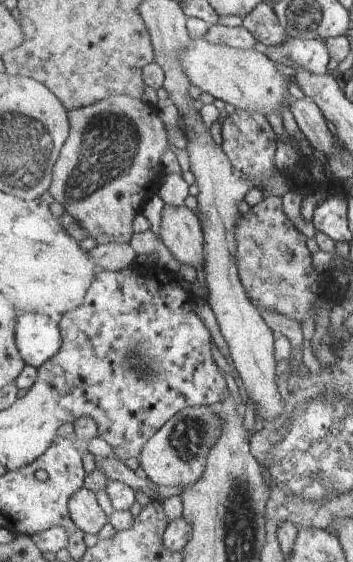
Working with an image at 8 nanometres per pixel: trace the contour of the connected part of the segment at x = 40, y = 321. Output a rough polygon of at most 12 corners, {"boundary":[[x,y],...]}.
{"boundary":[[23,313],[16,342],[38,370],[62,350],[59,320]]}

